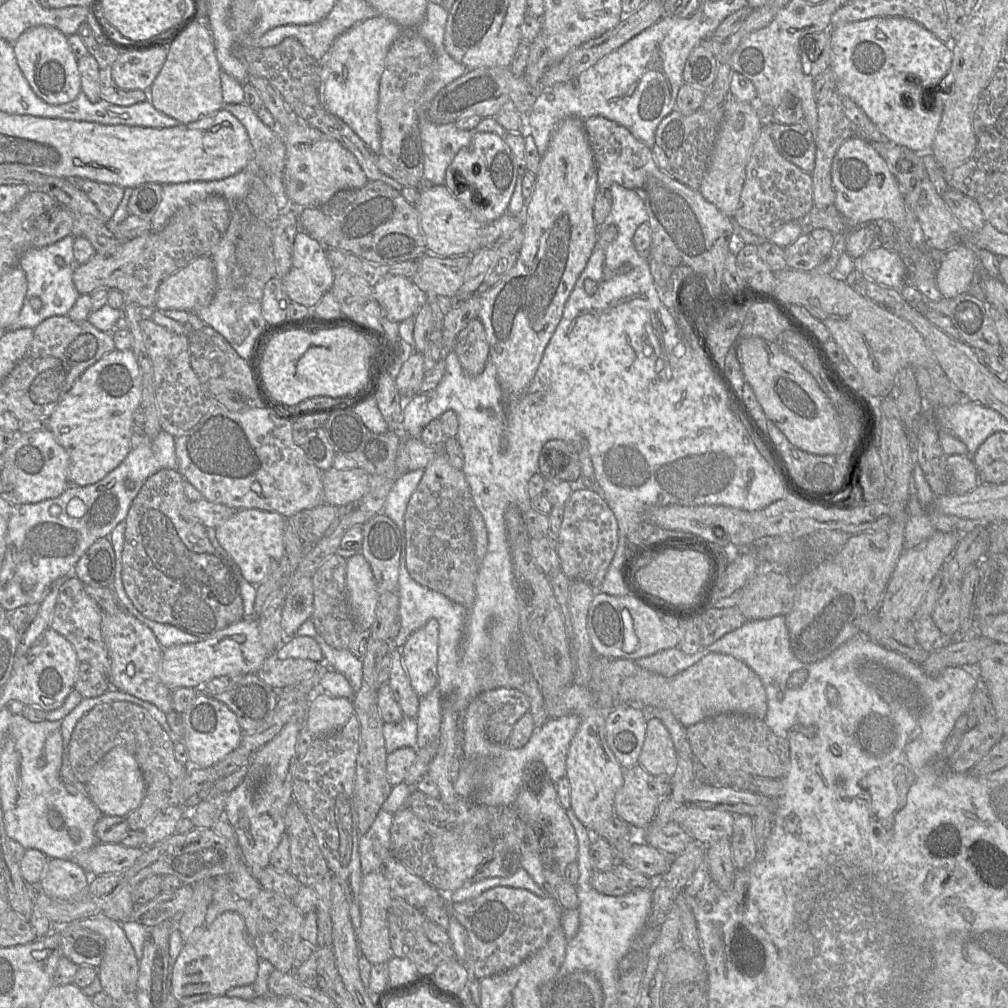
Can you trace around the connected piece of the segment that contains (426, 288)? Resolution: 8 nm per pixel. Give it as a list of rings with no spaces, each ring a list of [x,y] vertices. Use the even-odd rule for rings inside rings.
[[[426,253],[418,261],[418,269],[411,278],[425,297],[453,299],[463,284],[470,255],[440,257]]]

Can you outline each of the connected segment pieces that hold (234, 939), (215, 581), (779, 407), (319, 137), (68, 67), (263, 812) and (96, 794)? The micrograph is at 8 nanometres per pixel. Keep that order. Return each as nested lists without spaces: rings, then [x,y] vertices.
[[[224,911],[210,925],[197,927],[174,963],[170,993],[180,1006],[224,995],[233,987],[251,985],[259,957],[244,920],[236,911]]]
[[[162,469],[150,476],[143,484],[141,490],[132,501],[128,514],[125,519],[126,528],[124,536],[124,545],[122,551],[122,582],[125,592],[135,608],[146,618],[162,624],[170,624],[180,630],[197,636],[198,638],[207,639],[225,627],[242,620],[244,616],[243,600],[241,596],[240,582],[238,575],[241,575],[237,564],[228,557],[224,557],[211,544],[206,527],[198,521],[185,519],[181,516],[182,509],[191,501],[185,496],[184,477],[177,469]]]
[[[758,337],[739,338],[735,349],[744,375],[744,382],[749,383],[753,388],[767,419],[772,420],[794,446],[817,455],[840,453],[842,433],[838,413],[830,399],[808,371],[795,359],[783,352],[776,342]]]
[[[248,74],[247,82],[258,90],[263,105],[274,117],[276,129],[284,142],[283,182],[291,209],[299,211],[300,208],[322,205],[338,191],[359,189],[368,182],[354,155],[336,139],[310,126],[297,116],[266,78]]]
[[[35,26],[27,29],[12,43],[14,54],[23,75],[34,93],[48,104],[65,104],[81,92],[81,76],[68,38],[51,26]]]
[[[293,719],[263,747],[252,753],[241,784],[228,797],[225,813],[236,834],[247,867],[266,867],[285,834],[285,816],[293,797],[293,771],[298,759],[296,743],[303,720]]]
[[[120,746],[107,752],[94,766],[85,786],[89,797],[104,816],[126,817],[140,806],[145,793],[144,777],[135,757]]]

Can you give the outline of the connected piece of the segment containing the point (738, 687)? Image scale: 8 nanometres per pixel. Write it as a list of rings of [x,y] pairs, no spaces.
[[[707,654],[696,664],[672,677],[664,677],[649,672],[639,667],[634,660],[623,658],[609,660],[607,668],[608,686],[614,699],[626,705],[640,705],[642,707],[656,707],[669,710],[684,727],[689,727],[723,713],[738,713],[766,720],[768,701],[762,680],[744,662],[727,654]]]

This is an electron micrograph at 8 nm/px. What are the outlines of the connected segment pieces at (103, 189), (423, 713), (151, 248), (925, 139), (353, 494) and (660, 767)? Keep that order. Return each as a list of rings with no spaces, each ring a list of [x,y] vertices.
[[[86,178],[67,179],[71,179],[76,187],[90,198],[106,222],[110,220],[123,197],[123,187],[115,184],[100,183]]]
[[[438,686],[419,698],[417,748],[424,748],[440,737],[442,698]]]
[[[211,195],[202,201],[178,209],[159,232],[146,232],[120,241],[119,251],[112,256],[95,253],[73,272],[73,283],[80,295],[91,294],[100,287],[120,291],[125,299],[141,307],[155,307],[159,285],[171,274],[200,256],[209,256],[230,223],[228,201]]]
[[[874,17],[867,20],[850,22],[842,26],[831,29],[831,64],[830,69],[836,77],[836,90],[855,102],[871,121],[876,125],[879,131],[888,141],[905,146],[916,153],[930,153],[934,142],[935,134],[941,121],[944,104],[948,97],[947,90],[941,92],[941,85],[944,78],[950,73],[952,66],[952,47],[950,44],[943,43],[933,33],[928,31],[917,22],[903,17]]]
[[[334,467],[322,472],[324,503],[337,507],[345,506],[359,500],[369,489],[369,474],[361,468],[337,470]]]
[[[650,717],[638,764],[654,777],[671,777],[676,771],[677,763],[677,752],[670,733],[659,719]]]

